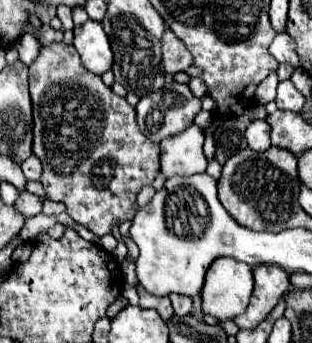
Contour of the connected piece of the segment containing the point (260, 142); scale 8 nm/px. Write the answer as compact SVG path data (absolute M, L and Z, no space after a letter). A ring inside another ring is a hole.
M251 121L249 127L247 127L247 131L245 131L245 137L247 137L249 147L253 151L269 149L271 147L269 135L271 135L271 129L269 129L269 123L267 121Z

